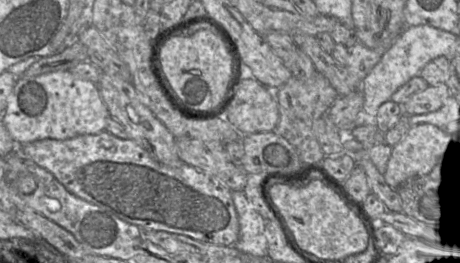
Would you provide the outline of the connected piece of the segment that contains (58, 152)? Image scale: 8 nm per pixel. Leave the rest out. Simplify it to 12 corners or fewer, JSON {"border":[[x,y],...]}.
{"border":[[103,131],[20,153],[142,229],[234,246],[233,191]]}

